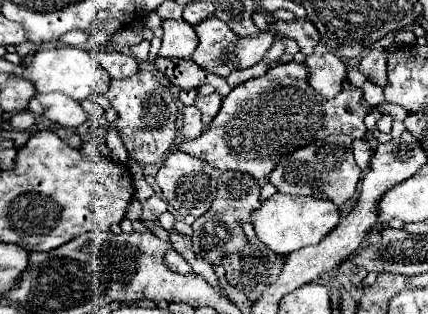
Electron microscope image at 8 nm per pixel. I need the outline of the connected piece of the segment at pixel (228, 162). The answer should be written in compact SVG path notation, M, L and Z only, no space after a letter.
M277 64L265 76L247 80L233 88L223 100L211 126L199 138L181 142L179 150L209 162L219 170L247 172L259 180L271 174L277 164L277 156L293 152L329 134L365 138L367 128L363 118L371 110L373 106L363 100L363 90L349 82L343 84L341 92L333 100L327 100L309 86L309 70L305 64Z

